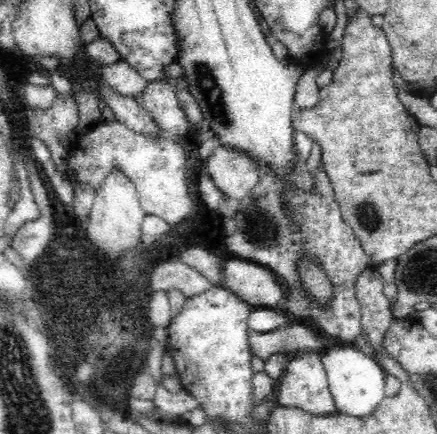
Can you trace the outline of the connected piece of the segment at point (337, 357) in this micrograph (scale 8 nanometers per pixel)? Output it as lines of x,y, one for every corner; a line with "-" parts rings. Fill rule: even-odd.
338,344
338,346
324,352
322,362
326,366
332,398
336,400
336,408
340,414
368,416
386,398
388,372
378,364
378,360
372,354
366,354
364,350
356,348
354,344

